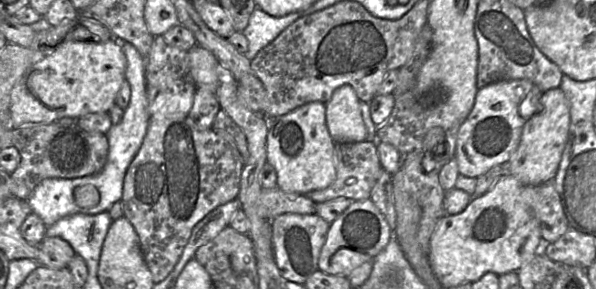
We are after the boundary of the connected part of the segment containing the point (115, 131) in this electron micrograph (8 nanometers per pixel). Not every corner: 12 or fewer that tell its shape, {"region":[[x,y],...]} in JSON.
{"region":[[121,41],[131,98],[96,174],[47,178],[27,201],[47,227],[108,212],[147,133],[143,56]]}

